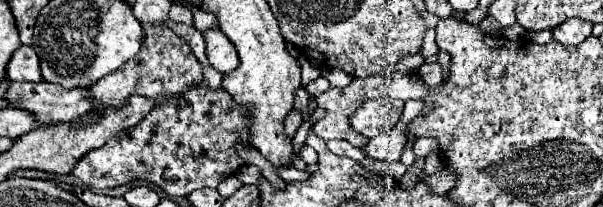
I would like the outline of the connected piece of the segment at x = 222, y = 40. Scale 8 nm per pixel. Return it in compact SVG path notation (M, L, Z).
M211 28L201 32L205 38L205 46L207 46L207 58L211 62L211 66L215 70L219 70L221 74L227 74L231 70L237 68L239 56L235 52L235 46L231 44L231 40L219 30L219 28Z

